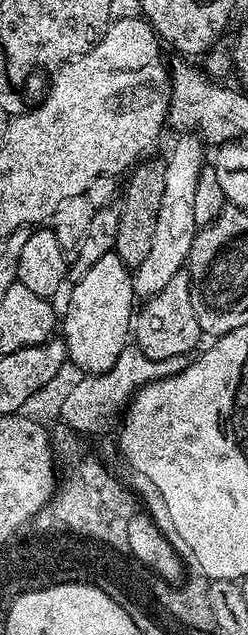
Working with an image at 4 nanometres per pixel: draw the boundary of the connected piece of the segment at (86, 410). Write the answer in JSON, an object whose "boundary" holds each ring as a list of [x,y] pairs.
{"boundary":[[[130,343],[119,353],[115,365],[107,372],[85,375],[76,388],[68,394],[59,413],[60,420],[76,431],[101,433],[105,429],[105,421],[117,416],[128,406],[138,388],[149,385],[152,381],[167,378],[185,369],[186,356],[172,356],[171,359],[155,361],[143,355],[136,344]]]}

